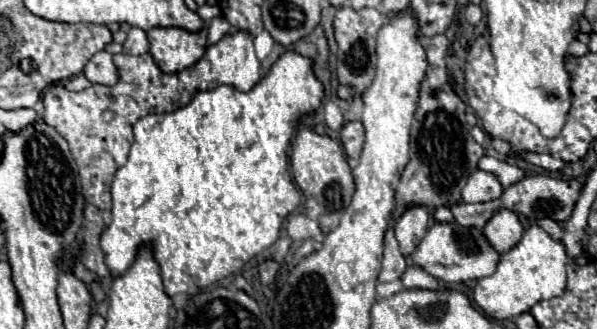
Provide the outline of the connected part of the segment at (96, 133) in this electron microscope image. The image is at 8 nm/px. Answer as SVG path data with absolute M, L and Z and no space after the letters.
M247 30L229 32L217 44L207 46L199 62L175 74L161 72L151 54L115 54L113 64L119 72L119 82L113 86L91 84L81 92L69 92L61 84L53 84L43 92L43 120L69 142L73 160L79 168L83 196L101 210L111 210L109 188L115 172L129 156L129 126L147 114L165 114L185 106L199 90L211 90L219 84L227 84L245 92L261 80L259 60Z

